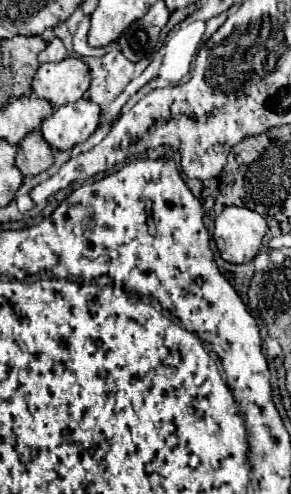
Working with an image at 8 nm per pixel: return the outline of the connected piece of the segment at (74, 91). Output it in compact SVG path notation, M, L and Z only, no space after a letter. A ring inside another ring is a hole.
M65 58L39 66L33 78L33 92L53 106L63 106L83 98L89 80L89 68L81 58Z

